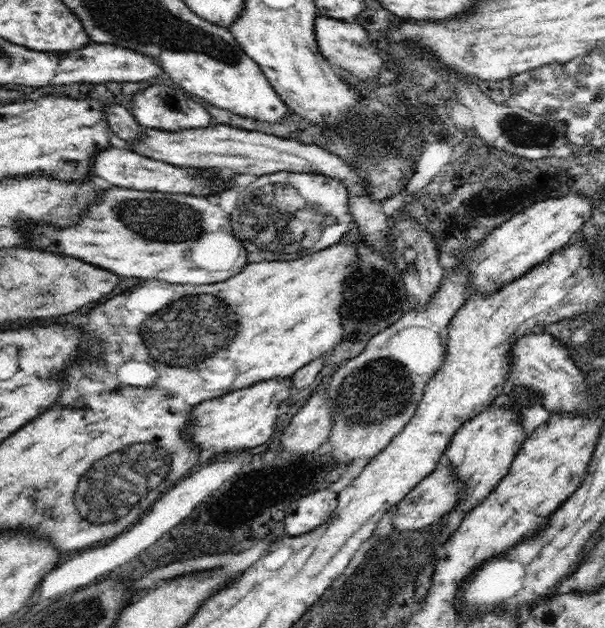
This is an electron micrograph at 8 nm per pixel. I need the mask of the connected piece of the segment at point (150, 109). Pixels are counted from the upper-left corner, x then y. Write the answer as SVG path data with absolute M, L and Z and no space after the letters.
M150 86L144 92L138 92L132 100L132 116L138 124L146 128L160 128L160 130L182 130L182 128L206 128L212 122L212 116L206 108L202 108L198 102L194 102L186 92L174 90L168 86Z

